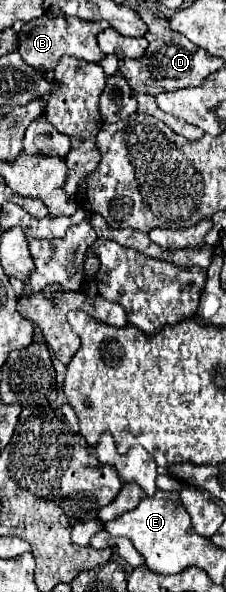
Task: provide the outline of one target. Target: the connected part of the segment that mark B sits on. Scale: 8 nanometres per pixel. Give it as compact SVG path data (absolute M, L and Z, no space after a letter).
M41 16L37 20L31 20L23 26L23 30L19 32L19 52L23 56L23 60L33 66L33 68L45 68L49 72L49 76L53 74L53 68L57 66L57 60L63 54L81 58L81 60L89 60L89 62L99 62L105 58L105 54L99 50L97 46L97 34L107 30L109 24L107 20L99 20L99 22L87 22L87 20L79 20L79 18L65 18L65 16Z

